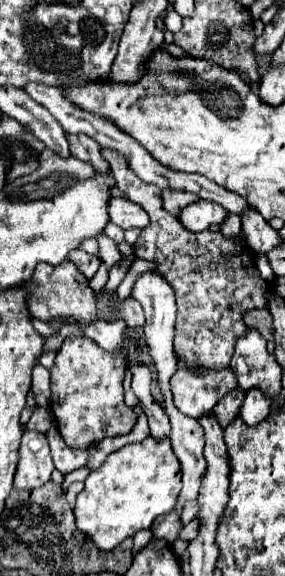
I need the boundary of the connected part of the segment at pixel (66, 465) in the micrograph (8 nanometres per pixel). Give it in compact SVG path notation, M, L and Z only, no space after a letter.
M51 428L46 433L46 437L49 448L51 448L51 458L55 462L55 468L61 474L69 474L69 472L85 466L87 450L73 450L73 448L69 448L57 428Z

